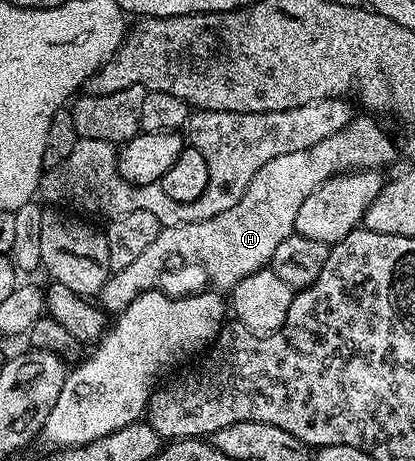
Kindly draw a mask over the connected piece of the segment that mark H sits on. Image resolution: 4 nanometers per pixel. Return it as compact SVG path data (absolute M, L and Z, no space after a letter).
M369 115L354 116L347 127L315 143L315 147L307 147L303 151L291 151L287 155L271 159L271 163L263 163L255 179L251 179L243 199L239 199L235 207L199 223L164 226L154 242L139 255L138 259L135 259L130 266L116 270L103 285L99 294L102 310L107 313L111 311L110 314L113 315L124 312L137 297L158 286L158 279L167 268L173 269L183 264L201 265L206 271L208 280L213 285L217 284L218 286L214 286L221 291L232 290L233 286L247 279L247 275L266 268L273 260L275 247L279 247L279 243L283 243L283 239L287 239L295 231L295 219L299 215L299 207L303 207L303 199L307 199L311 191L318 189L327 178L335 177L342 171L381 171L384 170L384 165L391 164L396 157L399 157L399 149L394 138L392 141L385 134L384 127L377 121L380 120Z

